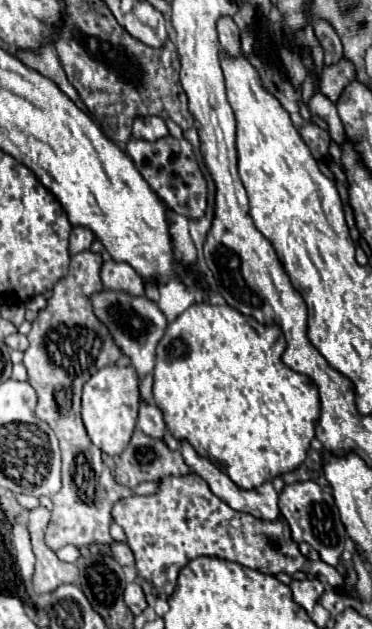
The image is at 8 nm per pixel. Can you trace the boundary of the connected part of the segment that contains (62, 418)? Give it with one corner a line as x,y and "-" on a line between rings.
82,251
70,259
68,275
62,277
48,299
46,309
38,311
28,333
30,347
24,351
24,367
28,369
28,383
36,389
38,407
36,415
46,421
60,441
62,451
62,489
52,497
54,509
46,529
46,543
52,551
64,545
110,547
112,507
132,491
118,485
100,457
100,449
88,439
80,417
82,385
102,367
114,365
122,351
112,343
112,333
92,311
92,295
104,291
100,283
100,267
104,259
100,253

